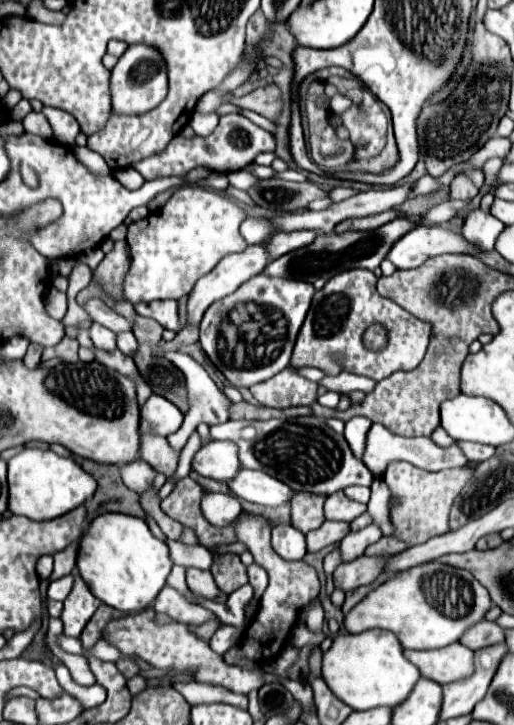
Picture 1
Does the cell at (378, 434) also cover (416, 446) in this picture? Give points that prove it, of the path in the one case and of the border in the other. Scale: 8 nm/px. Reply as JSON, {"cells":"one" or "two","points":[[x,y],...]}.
{"cells":"one","points":[[397,443]]}

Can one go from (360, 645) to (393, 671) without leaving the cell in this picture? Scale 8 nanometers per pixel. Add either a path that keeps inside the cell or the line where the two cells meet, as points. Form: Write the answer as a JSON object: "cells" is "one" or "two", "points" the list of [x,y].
{"cells":"one","points":[[373,662]]}

